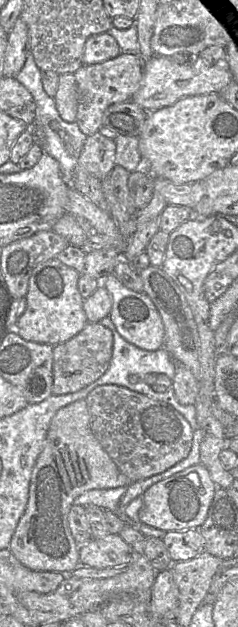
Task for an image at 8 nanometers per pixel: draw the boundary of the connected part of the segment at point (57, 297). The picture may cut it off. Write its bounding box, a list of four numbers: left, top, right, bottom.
[16,258,87,346]

